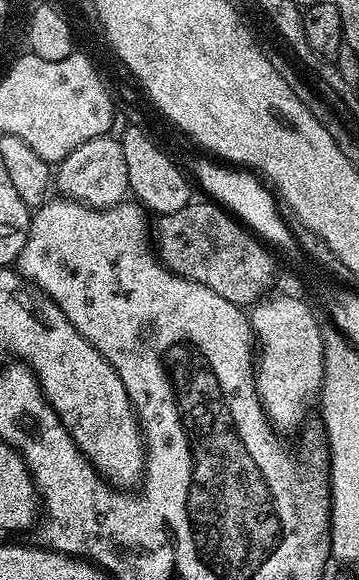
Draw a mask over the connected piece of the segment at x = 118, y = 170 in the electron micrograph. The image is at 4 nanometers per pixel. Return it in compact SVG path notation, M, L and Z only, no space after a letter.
M94 137L80 144L80 148L68 152L68 156L57 163L52 182L61 197L90 206L93 210L107 210L109 206L123 201L130 194L124 148L117 137Z

